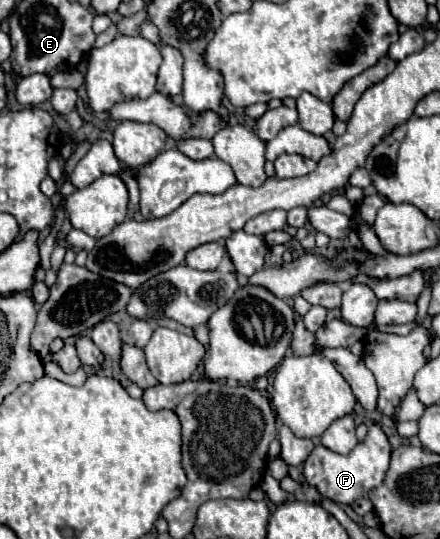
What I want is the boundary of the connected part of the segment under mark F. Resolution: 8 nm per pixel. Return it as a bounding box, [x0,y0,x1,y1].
[302,424,392,504]

